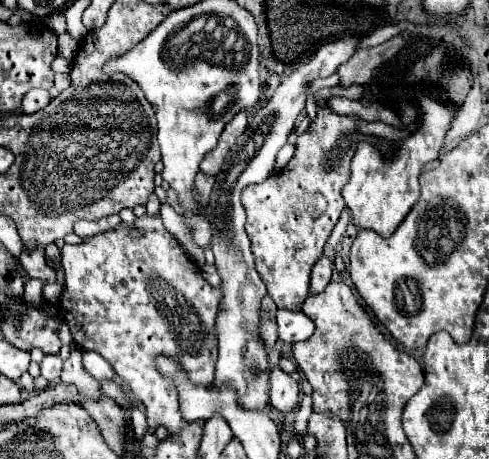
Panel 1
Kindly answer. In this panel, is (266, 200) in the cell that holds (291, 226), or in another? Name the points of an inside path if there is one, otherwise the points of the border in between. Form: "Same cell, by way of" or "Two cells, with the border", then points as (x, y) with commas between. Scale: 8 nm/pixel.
Same cell, by way of (287, 208)

